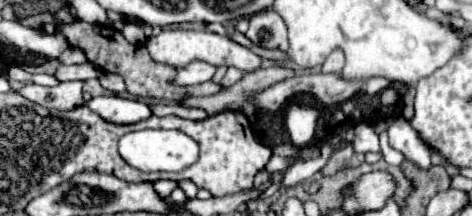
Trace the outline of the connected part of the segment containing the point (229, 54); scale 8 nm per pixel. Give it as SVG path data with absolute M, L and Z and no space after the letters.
M181 28L161 30L157 36L149 36L145 46L147 46L147 50L155 62L169 64L175 68L187 66L193 60L201 60L201 62L207 62L213 66L225 64L225 66L235 66L235 68L245 70L245 72L253 72L263 64L263 58L259 54L255 54L251 48L245 48L227 36L219 36L219 34L209 32L209 30L181 30Z

